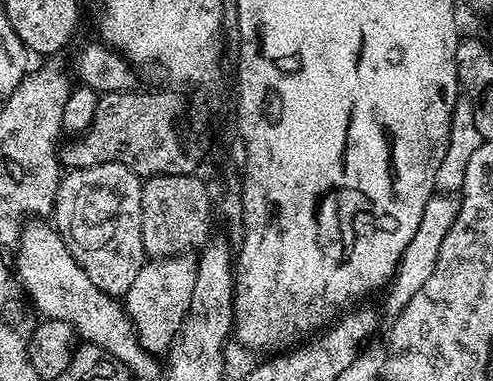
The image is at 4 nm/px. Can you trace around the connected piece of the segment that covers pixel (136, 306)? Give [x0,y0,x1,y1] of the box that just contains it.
[125,254,195,357]

